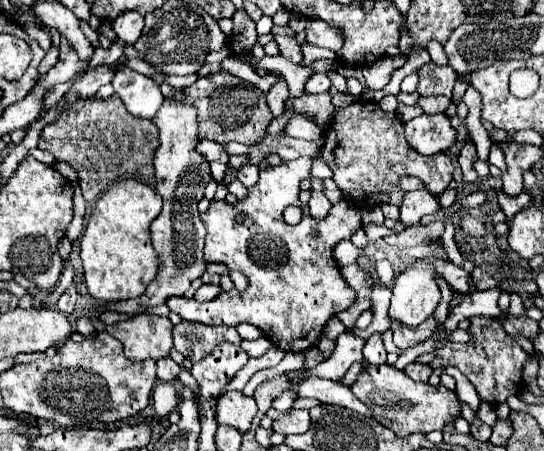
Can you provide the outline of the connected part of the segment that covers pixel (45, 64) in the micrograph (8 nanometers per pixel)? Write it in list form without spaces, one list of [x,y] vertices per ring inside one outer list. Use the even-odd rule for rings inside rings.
[[[51,46],[51,48],[47,50],[47,54],[45,54],[45,58],[43,58],[41,66],[39,66],[39,74],[41,74],[41,76],[45,76],[45,74],[47,74],[47,70],[49,70],[49,68],[53,68],[57,62],[59,62],[59,48],[57,48],[57,46]]]

